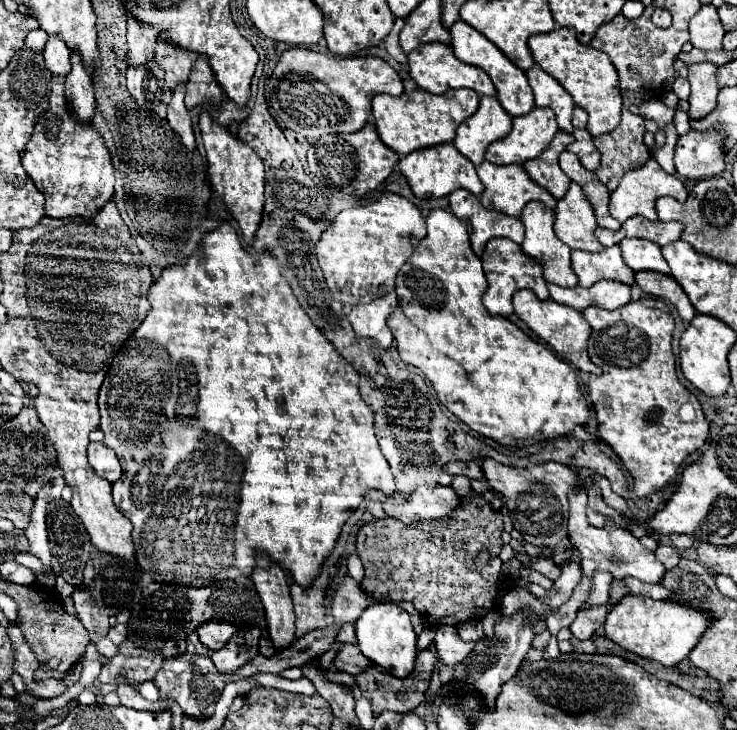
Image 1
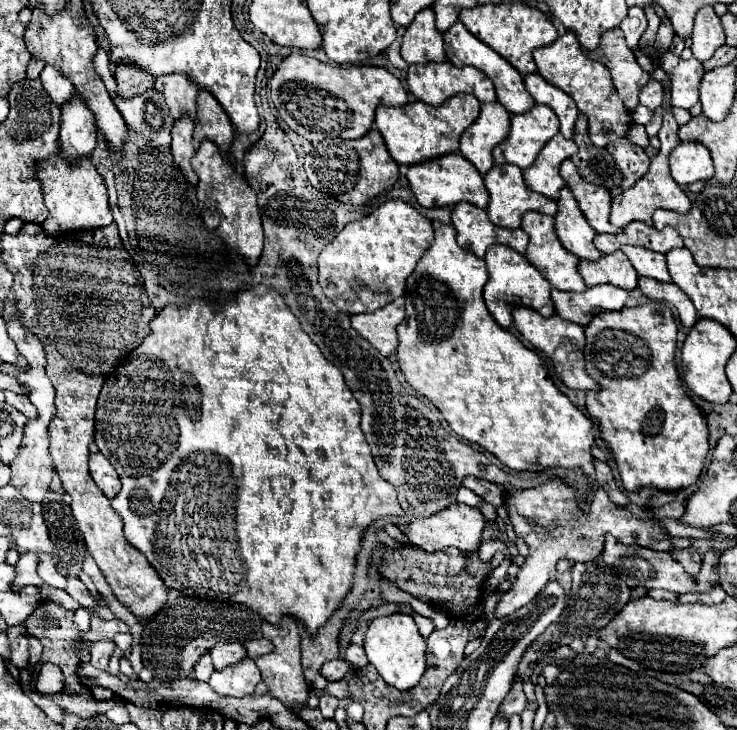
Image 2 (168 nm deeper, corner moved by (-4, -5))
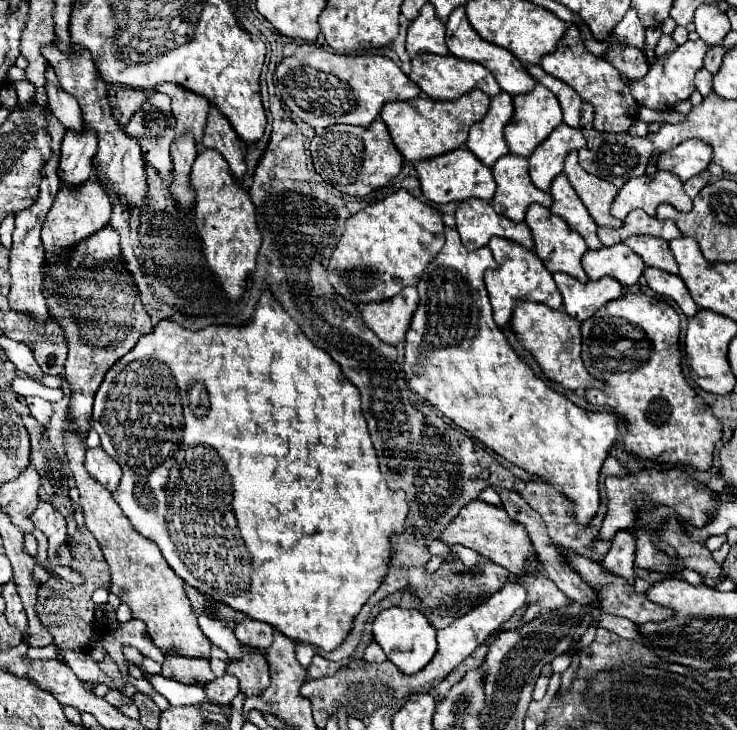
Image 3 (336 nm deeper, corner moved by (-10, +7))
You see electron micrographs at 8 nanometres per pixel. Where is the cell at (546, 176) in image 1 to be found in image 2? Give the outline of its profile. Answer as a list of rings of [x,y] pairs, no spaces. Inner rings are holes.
[[[556,134],[542,148],[536,162],[524,170],[526,186],[538,194],[544,194],[546,198],[558,200],[560,188],[566,186],[564,178],[560,176],[560,164],[562,160],[570,158],[576,152],[578,152],[578,146],[574,140],[568,140],[562,134]]]

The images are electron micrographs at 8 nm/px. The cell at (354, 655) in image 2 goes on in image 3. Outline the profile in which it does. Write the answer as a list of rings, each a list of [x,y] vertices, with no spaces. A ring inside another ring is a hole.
[[[372,642],[366,648],[366,652],[364,652],[364,660],[368,660],[368,662],[384,662],[386,660],[386,654],[384,654],[384,650],[376,642]]]

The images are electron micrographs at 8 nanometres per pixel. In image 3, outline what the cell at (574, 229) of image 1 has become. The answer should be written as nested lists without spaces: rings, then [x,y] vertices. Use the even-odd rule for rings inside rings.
[[[558,174],[552,180],[552,188],[550,188],[550,196],[552,196],[552,206],[550,212],[564,218],[568,222],[568,226],[572,230],[576,230],[588,244],[590,250],[598,250],[602,248],[598,236],[596,236],[596,222],[592,220],[592,216],[588,214],[588,210],[584,208],[582,200],[578,198],[576,190],[568,184],[568,178],[564,174]]]

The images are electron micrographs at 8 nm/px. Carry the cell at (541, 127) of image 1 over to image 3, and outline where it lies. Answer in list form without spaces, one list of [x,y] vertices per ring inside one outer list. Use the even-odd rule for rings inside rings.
[[[536,84],[530,92],[518,94],[512,100],[514,100],[514,116],[504,128],[504,138],[512,154],[528,158],[534,152],[534,148],[540,142],[544,142],[558,124],[562,124],[562,110],[558,98],[548,88],[542,88],[542,84]]]

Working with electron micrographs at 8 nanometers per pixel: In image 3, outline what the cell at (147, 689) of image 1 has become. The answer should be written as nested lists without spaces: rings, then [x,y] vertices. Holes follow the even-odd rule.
[[[144,658],[144,660],[138,664],[138,668],[140,668],[142,674],[146,674],[146,676],[154,676],[154,674],[160,674],[162,672],[161,664],[154,662],[154,660],[150,658]]]

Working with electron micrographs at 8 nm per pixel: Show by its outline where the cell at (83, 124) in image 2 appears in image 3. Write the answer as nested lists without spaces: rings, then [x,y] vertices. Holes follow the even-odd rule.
[[[66,132],[58,164],[60,182],[68,186],[80,186],[82,182],[86,182],[92,176],[92,158],[96,154],[96,148],[96,132]]]

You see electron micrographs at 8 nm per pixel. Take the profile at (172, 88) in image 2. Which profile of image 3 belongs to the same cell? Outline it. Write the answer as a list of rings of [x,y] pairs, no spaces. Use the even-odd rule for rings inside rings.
[[[160,84],[158,92],[164,92],[172,98],[172,114],[176,118],[176,134],[182,136],[182,134],[190,132],[194,136],[196,144],[200,144],[204,126],[206,126],[206,118],[210,112],[208,100],[184,90],[176,84]]]

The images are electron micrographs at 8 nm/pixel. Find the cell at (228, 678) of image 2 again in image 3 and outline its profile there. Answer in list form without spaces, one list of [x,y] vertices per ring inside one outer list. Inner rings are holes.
[[[230,674],[212,680],[210,684],[206,684],[204,690],[206,690],[206,698],[208,698],[210,702],[222,704],[222,706],[224,706],[224,704],[230,704],[230,702],[236,698],[236,694],[240,692],[240,688],[238,688],[238,678],[230,676]]]

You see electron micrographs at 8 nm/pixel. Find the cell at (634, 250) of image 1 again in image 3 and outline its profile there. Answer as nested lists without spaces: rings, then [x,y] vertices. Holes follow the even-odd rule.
[[[630,236],[624,240],[624,244],[630,250],[634,250],[644,260],[646,266],[654,266],[664,272],[678,274],[678,264],[670,254],[666,240],[654,238],[654,236]]]

